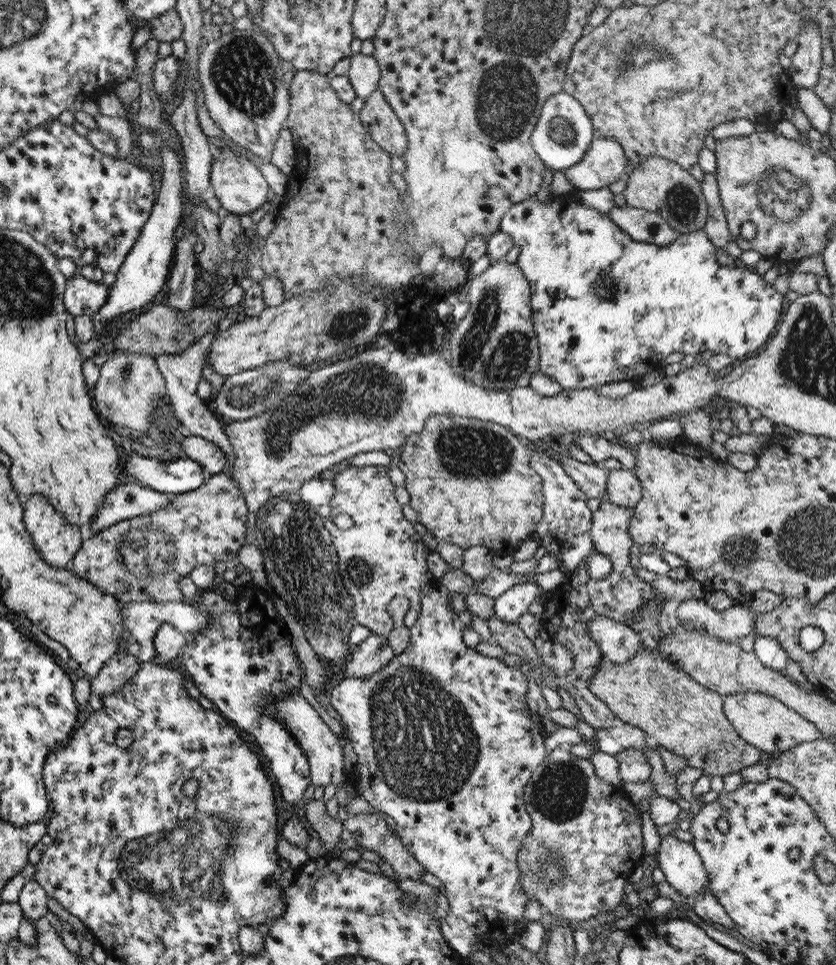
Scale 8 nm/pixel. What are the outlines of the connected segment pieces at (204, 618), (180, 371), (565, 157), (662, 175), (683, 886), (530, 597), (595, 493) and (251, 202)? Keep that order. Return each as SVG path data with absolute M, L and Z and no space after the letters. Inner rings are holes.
M180 601L173 602L121 602L120 611L122 612L122 621L128 638L132 638L138 642L140 649L138 660L142 664L145 661L151 661L154 656L153 639L159 628L159 624L167 622L175 627L179 632L196 632L200 628L204 628L210 622L210 616L201 612L193 605L183 604Z
M214 329L207 332L196 341L191 341L191 344L179 354L176 355L156 355L154 363L157 370L163 375L165 381L165 394L170 401L170 407L178 422L189 430L191 435L197 435L201 438L210 440L219 450L224 452L226 463L224 464L223 473L230 474L232 464L234 463L234 454L232 446L227 440L226 434L223 432L219 421L214 417L214 413L204 404L196 395L197 382L202 379L202 366L204 365L204 355L208 352L208 347L211 344L216 332Z
M561 90L552 94L542 104L530 134L530 145L547 169L563 171L581 160L593 137L588 114L570 94Z
M658 156L647 157L626 173L625 180L626 185L621 194L626 206L659 213L659 216L681 235L702 230L707 218L707 208L700 182L676 162Z
M665 835L660 838L656 851L657 870L665 876L664 881L689 903L708 889L704 866L690 842Z
M533 583L513 585L507 591L494 598L494 615L502 622L516 624L526 612L527 606L538 596L539 590Z
M563 455L558 463L574 480L586 498L603 498L606 494L607 470L601 465L590 466L575 460L569 455Z
M219 148L218 153L215 151L208 182L213 187L214 197L220 207L232 214L249 214L260 208L267 198L268 184L258 166L226 148Z

